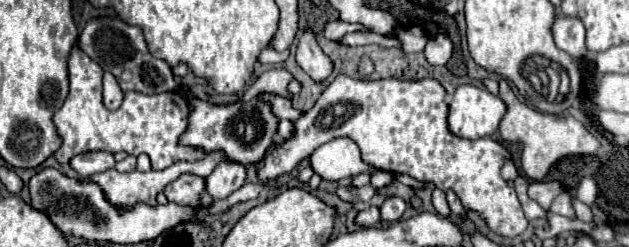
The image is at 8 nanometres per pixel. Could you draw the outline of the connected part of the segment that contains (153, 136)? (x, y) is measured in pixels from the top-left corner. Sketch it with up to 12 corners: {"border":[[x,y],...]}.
{"border":[[75,45],[53,117],[61,165],[87,151],[147,153],[153,169],[205,157],[179,147],[189,103],[175,91],[103,105],[99,65]]}

